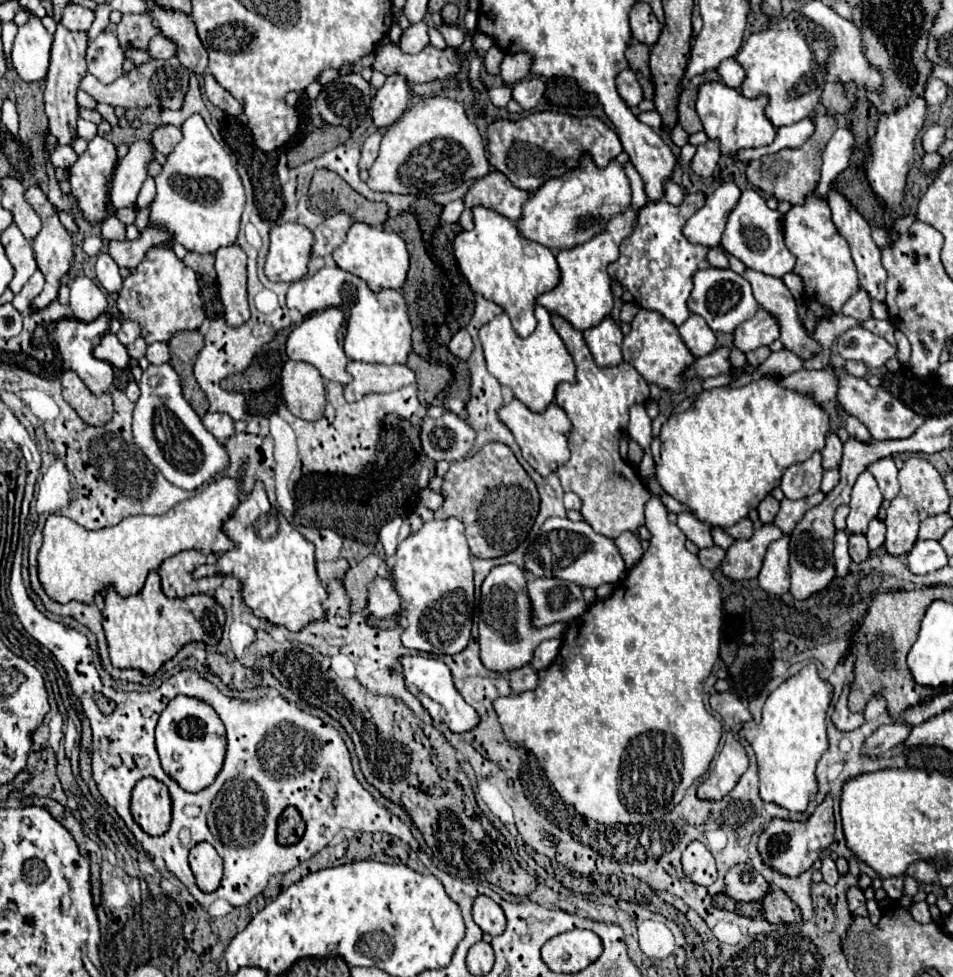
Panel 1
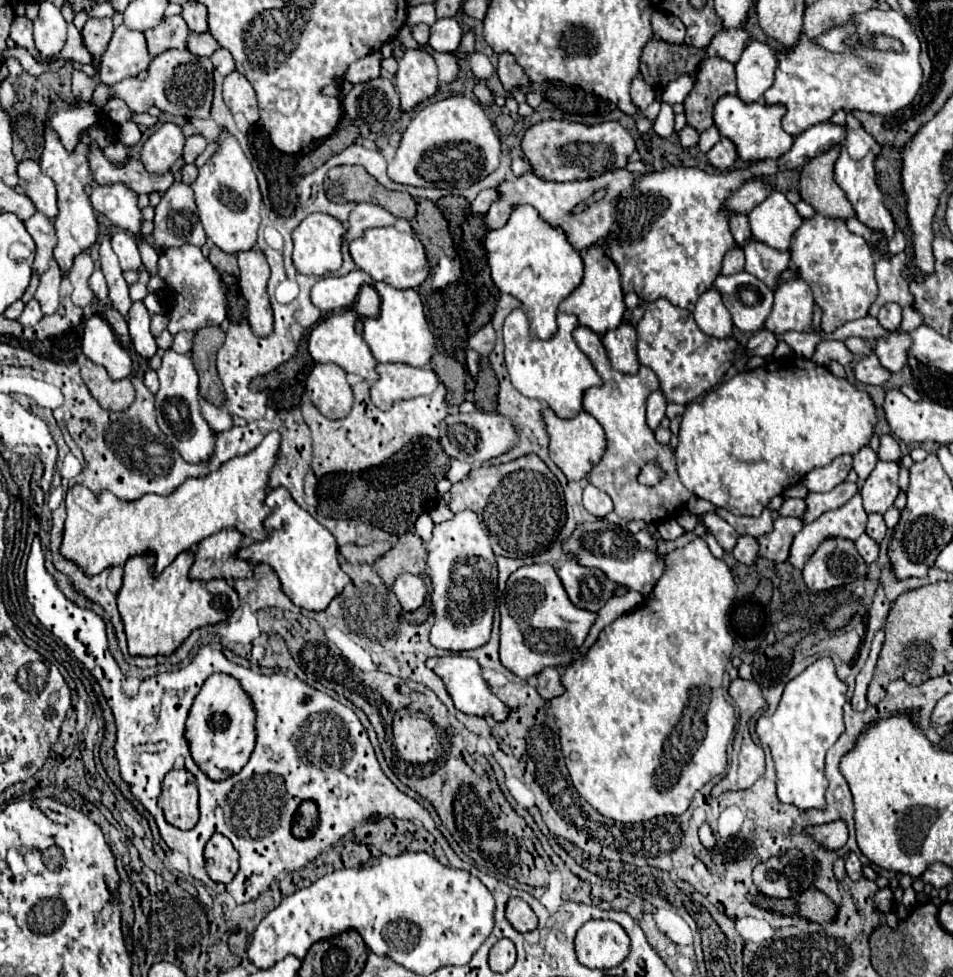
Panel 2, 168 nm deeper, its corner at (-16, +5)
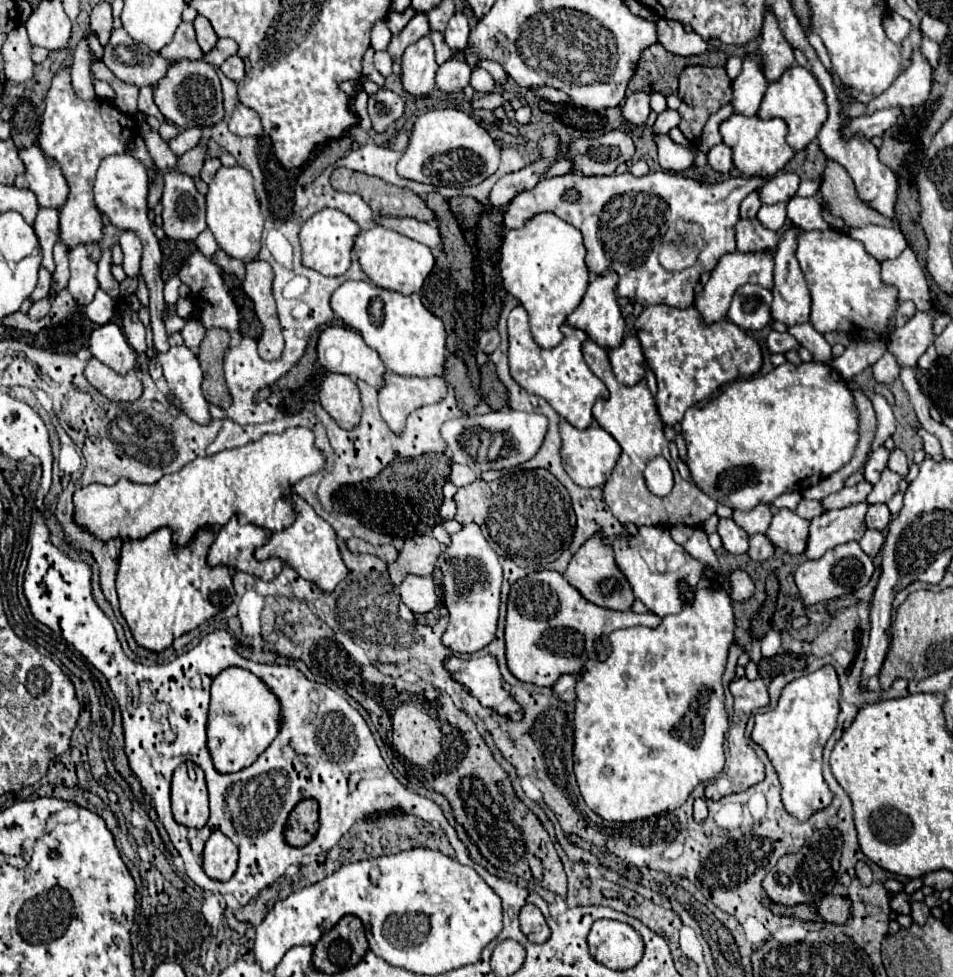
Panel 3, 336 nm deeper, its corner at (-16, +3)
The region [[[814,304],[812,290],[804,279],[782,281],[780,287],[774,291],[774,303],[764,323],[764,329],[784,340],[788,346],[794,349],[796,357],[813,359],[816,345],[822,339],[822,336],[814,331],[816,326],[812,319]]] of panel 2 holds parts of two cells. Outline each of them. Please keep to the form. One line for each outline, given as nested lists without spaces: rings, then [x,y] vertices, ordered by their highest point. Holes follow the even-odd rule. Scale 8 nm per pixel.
[[[804,279],[782,281],[774,291],[774,303],[764,329],[779,338],[789,331],[815,333],[814,304],[812,290]]]
[[[789,331],[780,338],[794,349],[796,357],[813,359],[816,345],[822,336],[817,333]]]

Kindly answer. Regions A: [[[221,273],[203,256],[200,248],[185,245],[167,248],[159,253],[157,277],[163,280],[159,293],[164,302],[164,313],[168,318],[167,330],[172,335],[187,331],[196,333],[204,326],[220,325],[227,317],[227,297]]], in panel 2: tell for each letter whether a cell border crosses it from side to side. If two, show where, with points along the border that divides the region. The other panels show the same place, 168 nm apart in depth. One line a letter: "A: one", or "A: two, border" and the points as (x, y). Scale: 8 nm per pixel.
A: one

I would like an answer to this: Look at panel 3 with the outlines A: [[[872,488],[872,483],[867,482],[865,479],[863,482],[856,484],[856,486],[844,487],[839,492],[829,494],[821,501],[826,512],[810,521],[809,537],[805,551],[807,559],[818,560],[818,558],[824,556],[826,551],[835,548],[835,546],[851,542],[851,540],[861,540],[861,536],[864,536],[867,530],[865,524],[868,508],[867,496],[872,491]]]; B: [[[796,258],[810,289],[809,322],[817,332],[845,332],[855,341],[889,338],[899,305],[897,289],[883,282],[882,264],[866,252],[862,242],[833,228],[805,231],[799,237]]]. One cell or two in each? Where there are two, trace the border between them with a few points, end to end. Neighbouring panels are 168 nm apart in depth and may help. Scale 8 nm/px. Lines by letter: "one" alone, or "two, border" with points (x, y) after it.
A: two, border (866, 503), (860, 502), (826, 511)
B: one

